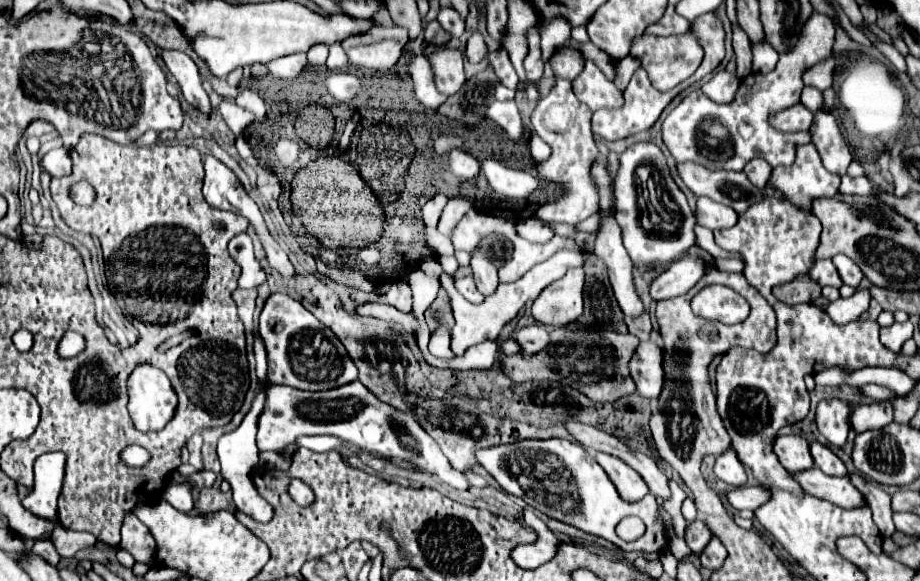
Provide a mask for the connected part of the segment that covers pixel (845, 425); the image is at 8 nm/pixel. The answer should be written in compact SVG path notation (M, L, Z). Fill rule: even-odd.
M823 399L817 405L817 415L815 415L817 429L832 446L845 445L849 429L851 429L849 413L851 413L851 403L841 399Z

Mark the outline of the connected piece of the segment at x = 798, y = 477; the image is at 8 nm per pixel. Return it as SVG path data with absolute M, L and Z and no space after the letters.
M811 467L805 471L791 473L791 477L803 487L805 493L833 501L845 509L853 509L857 505L865 505L863 495L851 485L847 477L825 475L819 467Z

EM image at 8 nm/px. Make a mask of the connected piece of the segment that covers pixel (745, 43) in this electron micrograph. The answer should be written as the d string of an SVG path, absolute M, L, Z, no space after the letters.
M731 24L733 37L732 46L736 55L736 75L743 79L752 73L752 58L750 41L746 33L735 24Z

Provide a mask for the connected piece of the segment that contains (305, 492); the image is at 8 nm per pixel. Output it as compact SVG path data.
M291 479L291 483L287 485L287 491L289 491L291 499L293 499L297 505L301 505L301 507L313 503L313 491L311 491L303 481L299 481L299 479Z

